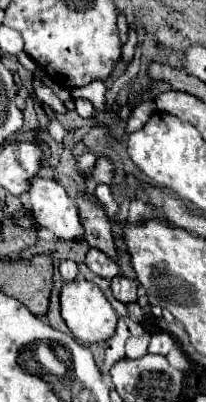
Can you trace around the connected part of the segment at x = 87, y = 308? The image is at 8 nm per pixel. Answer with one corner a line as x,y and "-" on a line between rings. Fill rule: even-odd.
76,279
72,283
64,283
62,293
60,293
60,305
62,305
62,317
64,317
66,325
70,327
70,331
74,333
74,337
82,345
100,343
100,341
106,341
106,339
110,339
114,335
116,323
118,323
118,315
112,309
110,301
104,297
104,293
94,283
84,281
84,279

